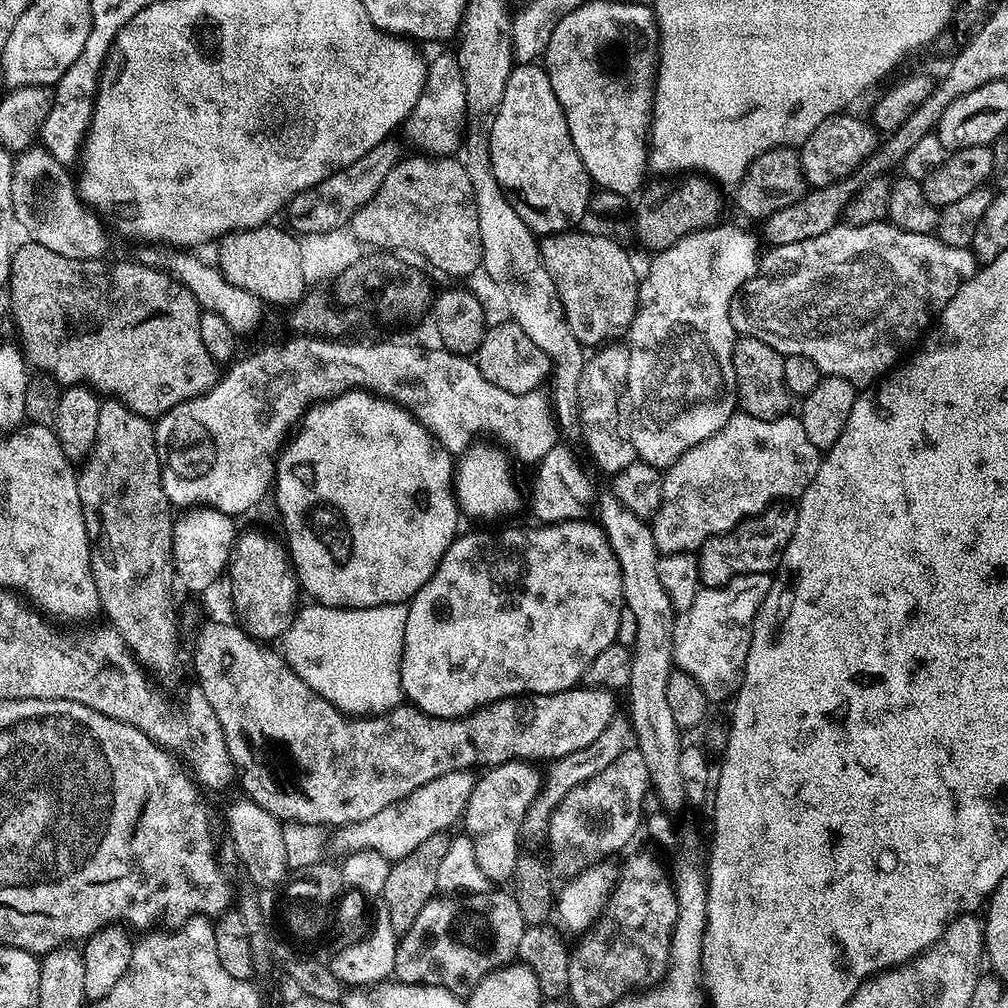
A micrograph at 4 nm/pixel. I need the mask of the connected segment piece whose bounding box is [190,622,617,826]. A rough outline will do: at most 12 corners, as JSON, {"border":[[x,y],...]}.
{"border":[[207,622],[190,668],[247,795],[366,822],[442,774],[586,750],[607,688],[353,718]]}

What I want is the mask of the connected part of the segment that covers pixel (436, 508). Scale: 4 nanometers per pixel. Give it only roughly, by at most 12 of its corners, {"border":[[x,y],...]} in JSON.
{"border":[[357,390],[276,462],[299,587],[408,604],[462,521],[453,453]]}

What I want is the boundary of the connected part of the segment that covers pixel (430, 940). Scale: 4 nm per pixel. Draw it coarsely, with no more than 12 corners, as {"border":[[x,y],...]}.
{"border":[[513,893],[440,894],[399,937],[395,979],[464,998],[513,963]]}

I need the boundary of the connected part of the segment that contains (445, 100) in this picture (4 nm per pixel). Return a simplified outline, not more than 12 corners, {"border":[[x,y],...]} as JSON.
{"border":[[459,59],[427,65],[402,133],[419,153],[459,148],[466,121]]}

